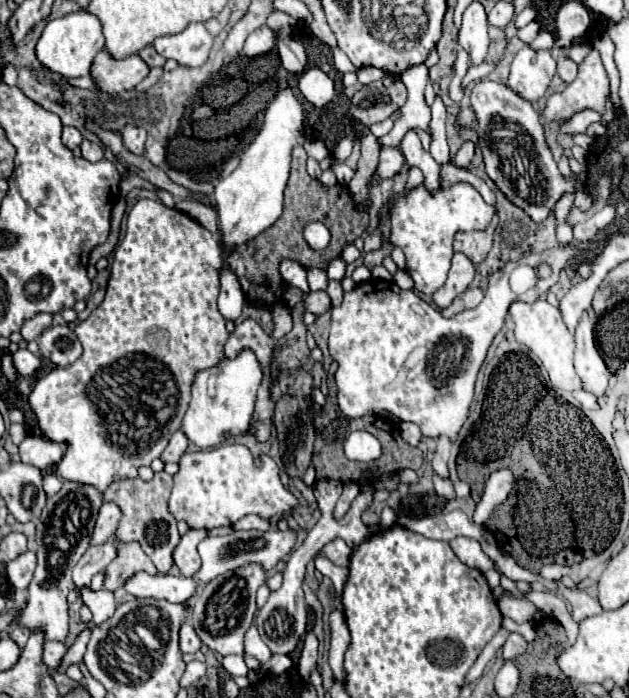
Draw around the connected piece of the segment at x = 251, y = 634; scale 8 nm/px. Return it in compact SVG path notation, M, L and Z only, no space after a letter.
M254 616L252 626L248 628L248 632L244 636L244 654L246 656L254 656L260 664L266 662L266 660L270 660L270 656L272 656L270 648L264 644L264 640L260 638L260 634L256 630L256 616Z

